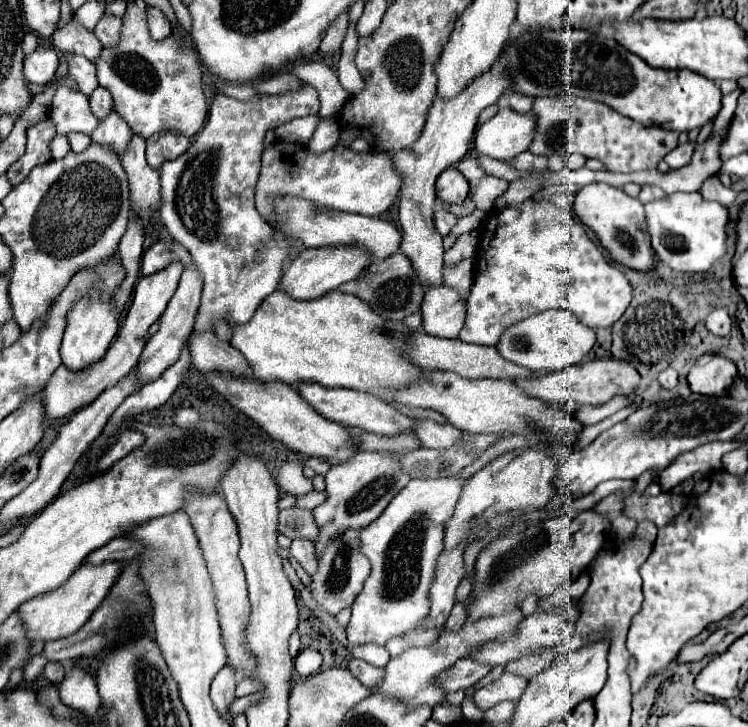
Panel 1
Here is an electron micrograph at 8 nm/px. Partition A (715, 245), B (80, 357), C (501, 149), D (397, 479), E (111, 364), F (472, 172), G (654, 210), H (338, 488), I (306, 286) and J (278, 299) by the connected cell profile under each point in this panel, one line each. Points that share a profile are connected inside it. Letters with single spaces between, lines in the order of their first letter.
A G
B
C
D H
E
F
I
J

